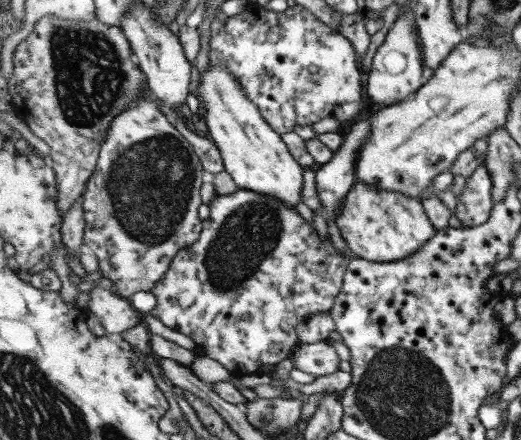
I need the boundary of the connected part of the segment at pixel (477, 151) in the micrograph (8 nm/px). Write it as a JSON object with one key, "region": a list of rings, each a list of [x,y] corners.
{"region":[[[481,138],[475,142],[473,148],[465,150],[463,154],[459,154],[455,164],[450,168],[455,176],[451,191],[456,197],[461,196],[469,184],[469,178],[475,174],[475,170],[486,164],[488,159],[488,138]]]}

